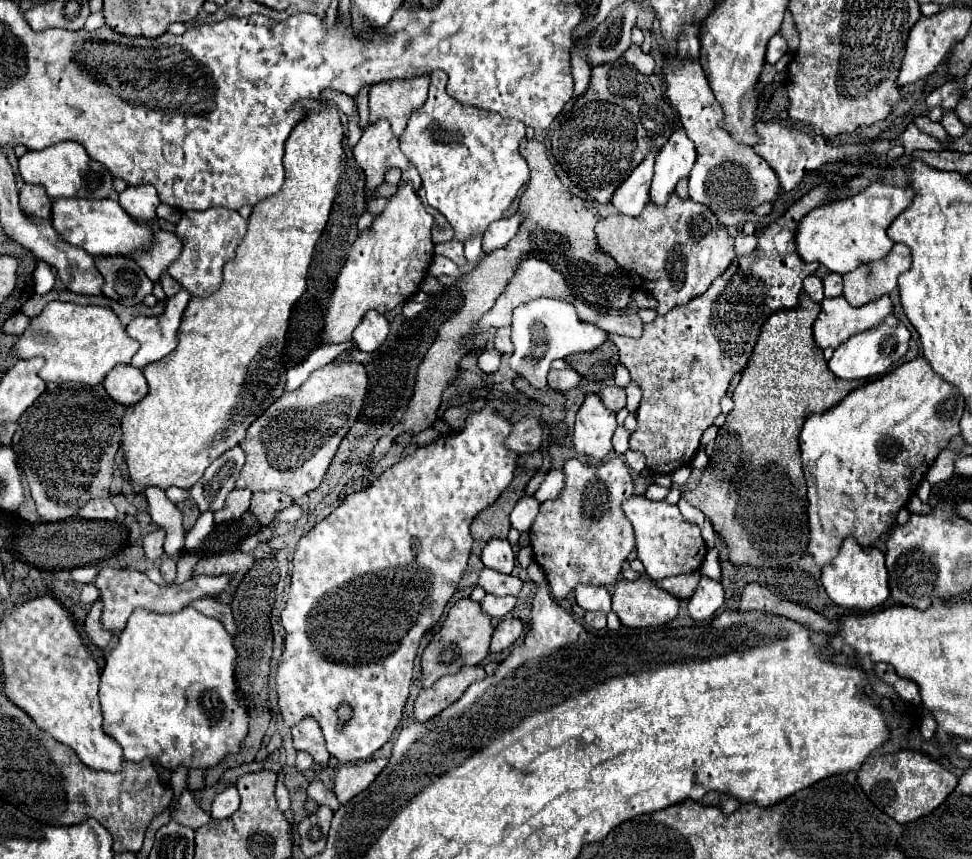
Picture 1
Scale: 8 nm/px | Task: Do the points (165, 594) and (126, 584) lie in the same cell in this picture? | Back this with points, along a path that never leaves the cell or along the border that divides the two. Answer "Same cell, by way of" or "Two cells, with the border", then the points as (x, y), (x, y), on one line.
Same cell, by way of (146, 588)

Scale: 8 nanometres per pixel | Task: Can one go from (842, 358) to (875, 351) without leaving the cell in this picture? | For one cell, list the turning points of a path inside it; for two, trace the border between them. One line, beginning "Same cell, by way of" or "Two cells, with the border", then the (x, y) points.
Same cell, by way of (859, 354)

